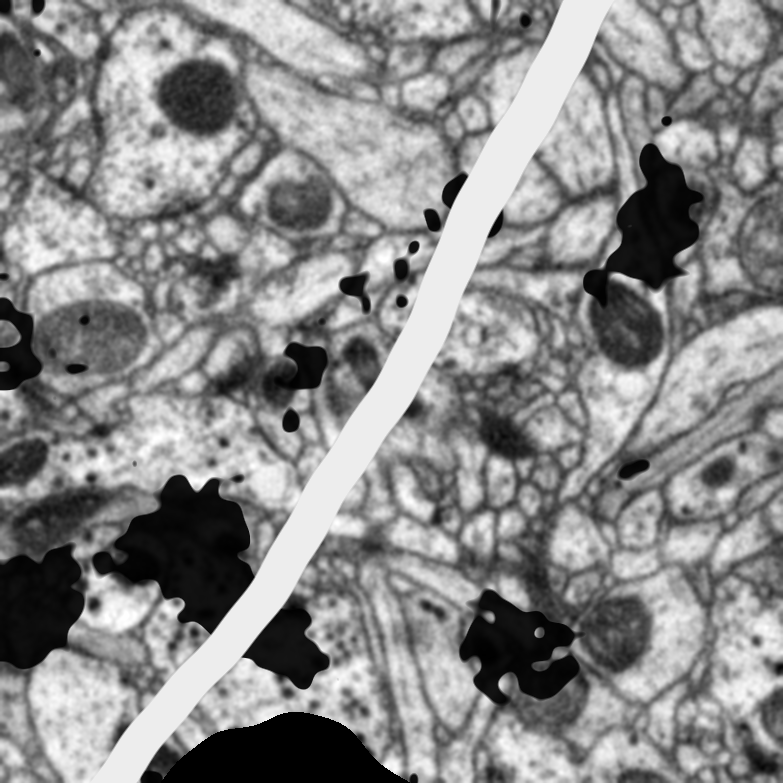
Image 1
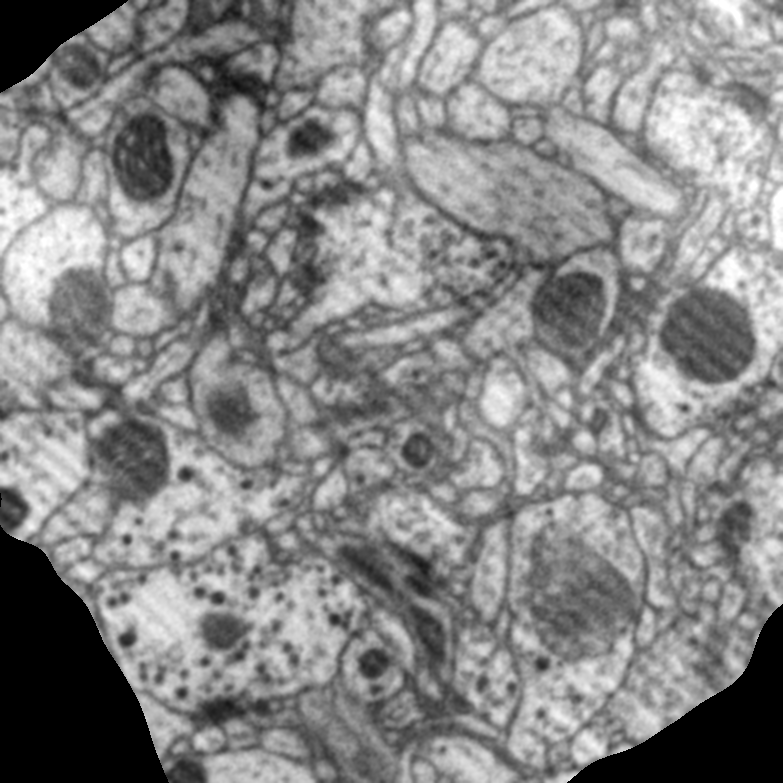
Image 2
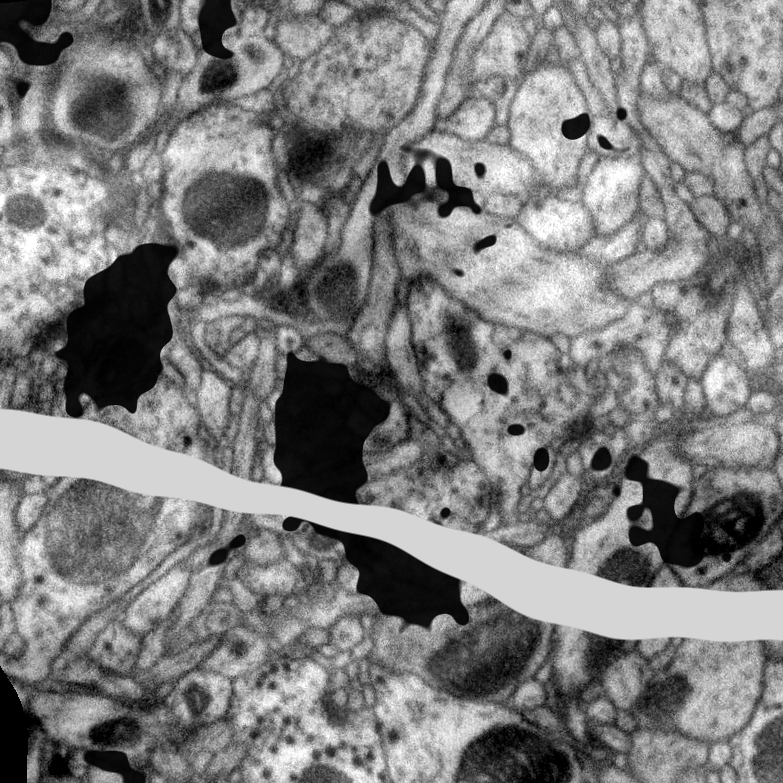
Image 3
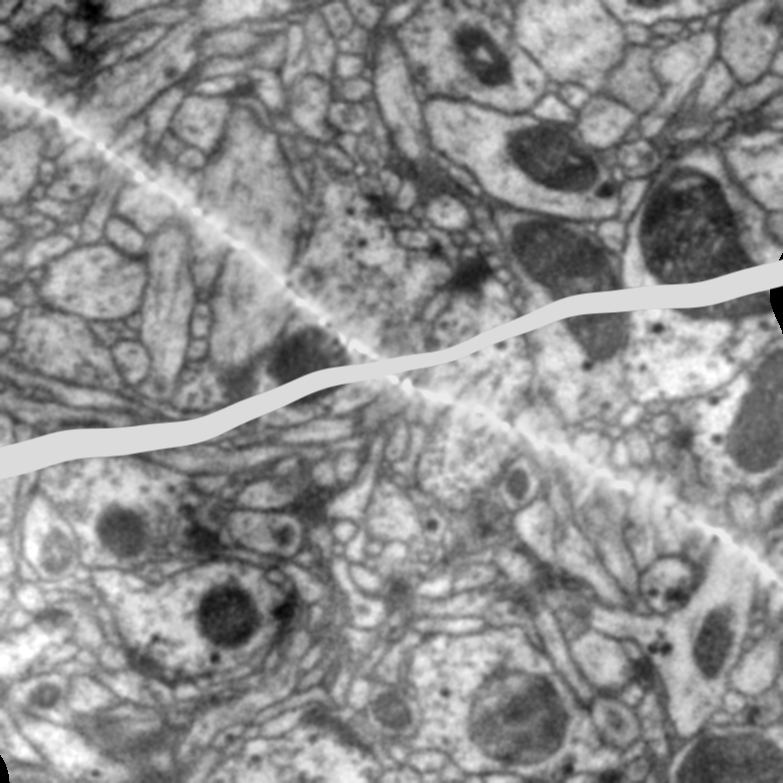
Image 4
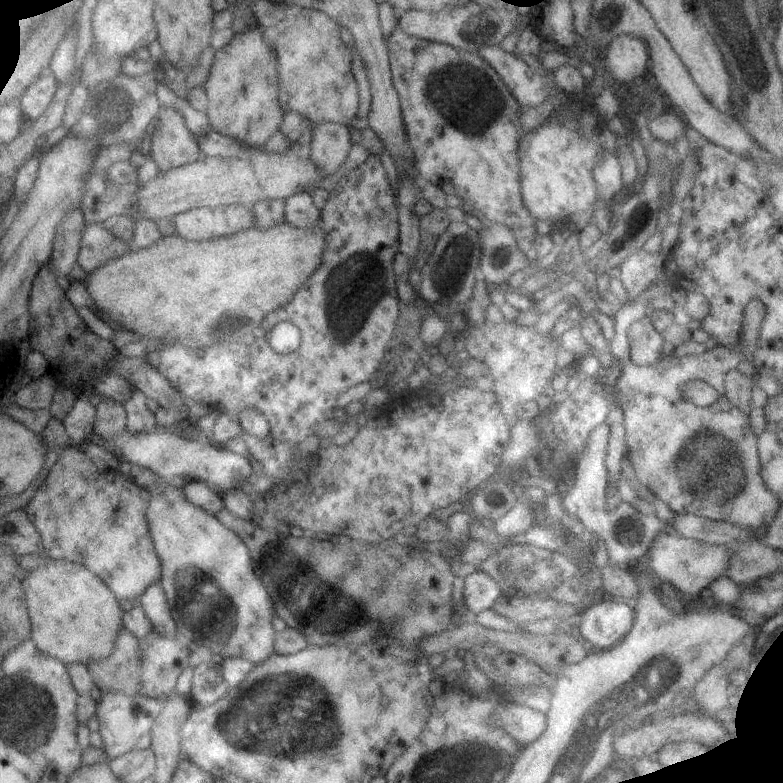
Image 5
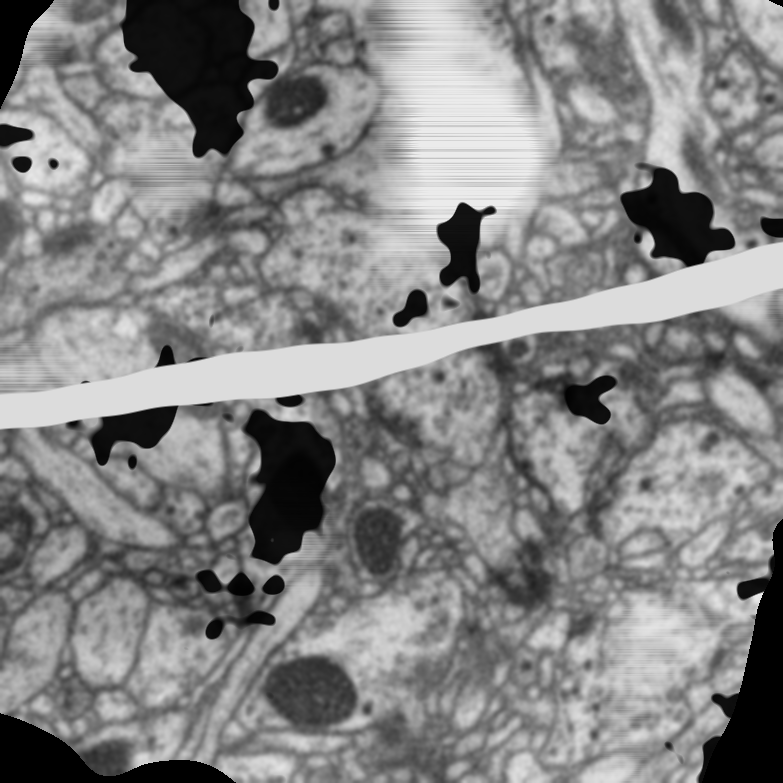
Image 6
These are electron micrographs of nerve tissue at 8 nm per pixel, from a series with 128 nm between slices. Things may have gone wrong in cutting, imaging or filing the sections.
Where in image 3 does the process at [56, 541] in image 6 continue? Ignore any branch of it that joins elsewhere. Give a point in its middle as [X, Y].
[610, 194]

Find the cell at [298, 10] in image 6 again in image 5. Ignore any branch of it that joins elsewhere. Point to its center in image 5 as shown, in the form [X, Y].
[165, 742]

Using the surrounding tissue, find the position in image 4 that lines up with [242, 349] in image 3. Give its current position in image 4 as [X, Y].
[368, 587]

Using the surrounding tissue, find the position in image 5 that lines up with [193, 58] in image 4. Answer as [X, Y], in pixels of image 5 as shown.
[47, 249]

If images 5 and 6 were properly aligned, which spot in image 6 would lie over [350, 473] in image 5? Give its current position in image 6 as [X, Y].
[367, 280]

